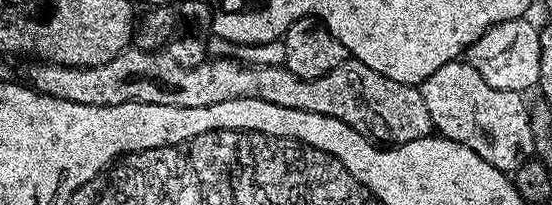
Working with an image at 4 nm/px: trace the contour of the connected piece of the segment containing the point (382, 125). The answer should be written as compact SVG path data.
M134 47L124 49L121 55L117 55L109 63L88 69L70 69L64 65L46 63L35 63L32 66L27 73L28 78L26 77L32 89L73 103L105 107L136 101L173 107L209 107L213 103L225 103L230 97L259 97L265 103L277 103L277 107L289 107L297 111L309 111L317 115L341 119L341 123L353 127L372 142L386 143L391 147L429 137L433 133L429 111L425 108L425 99L416 86L397 83L397 79L389 79L373 71L373 67L365 67L365 63L354 59L341 63L341 67L333 67L329 75L321 75L317 79L301 79L290 73L287 68L278 65L258 66L254 63L240 63L230 57L208 59L197 67L181 67L181 63L173 63L173 59L166 51L154 53Z

